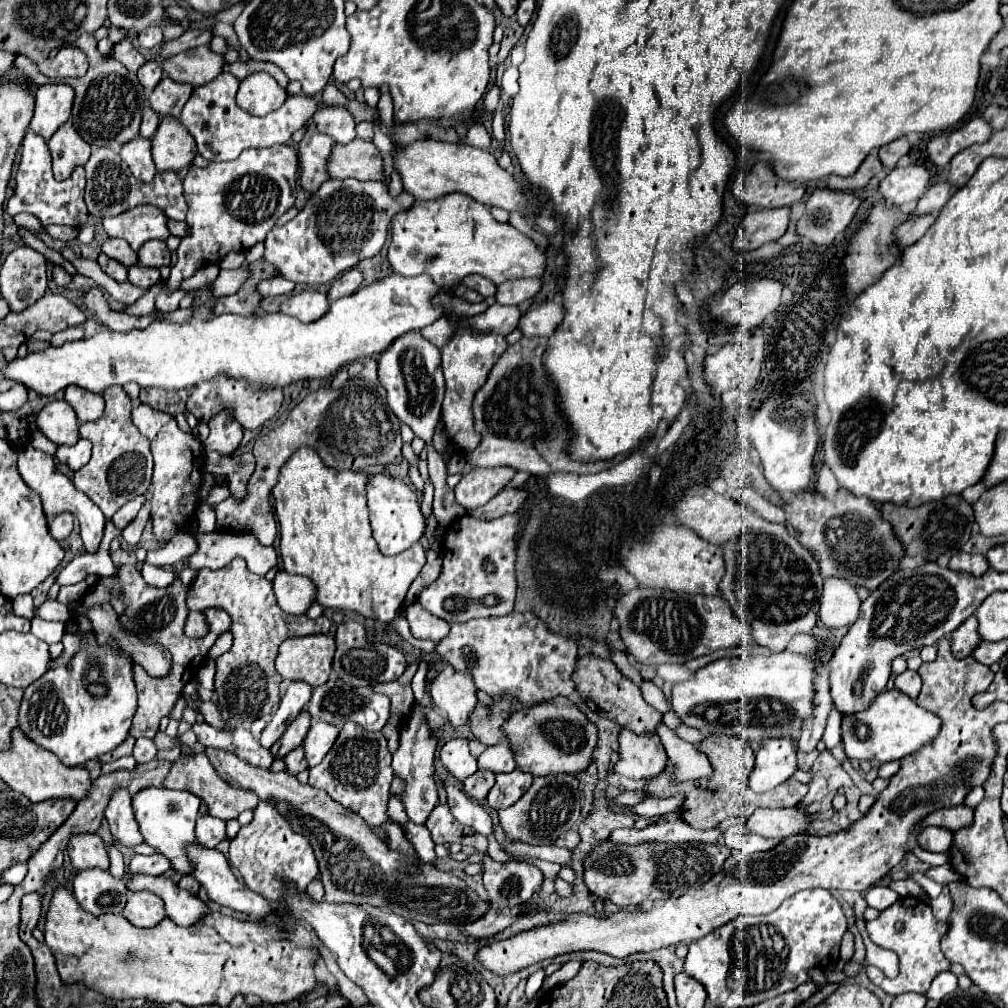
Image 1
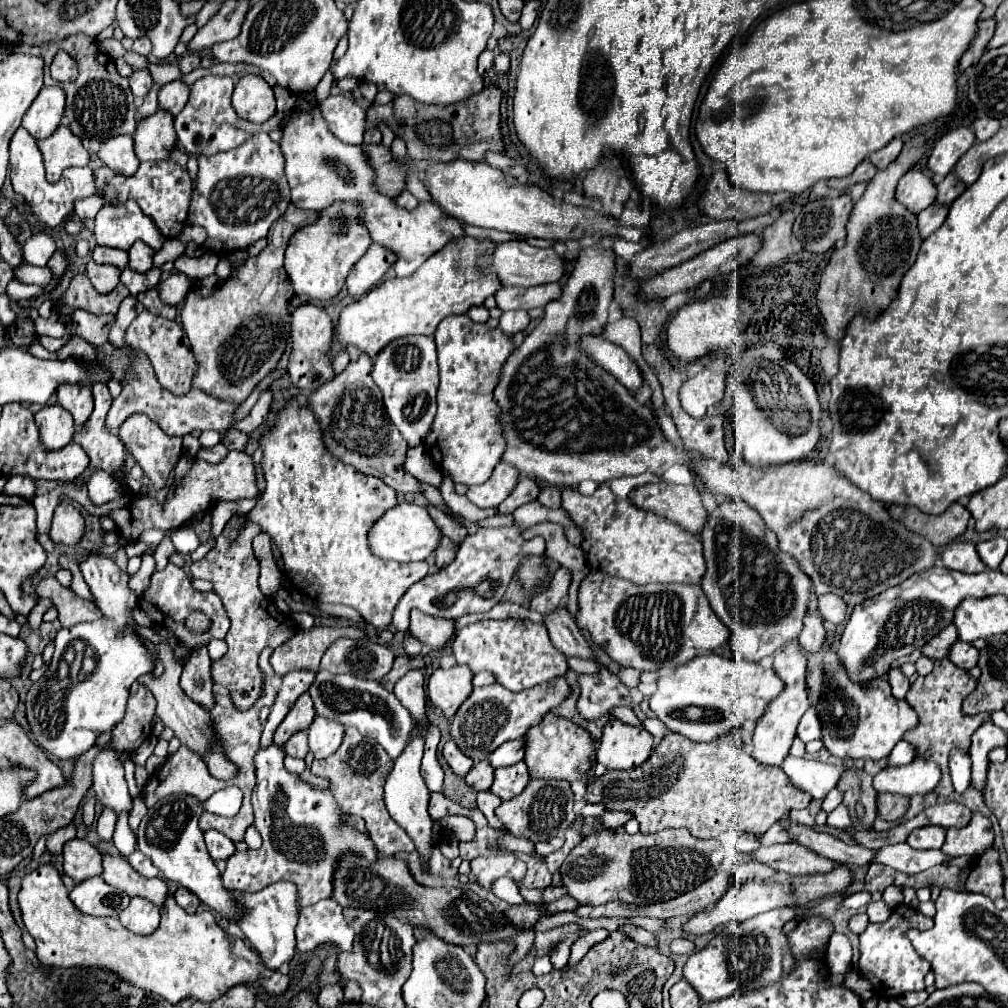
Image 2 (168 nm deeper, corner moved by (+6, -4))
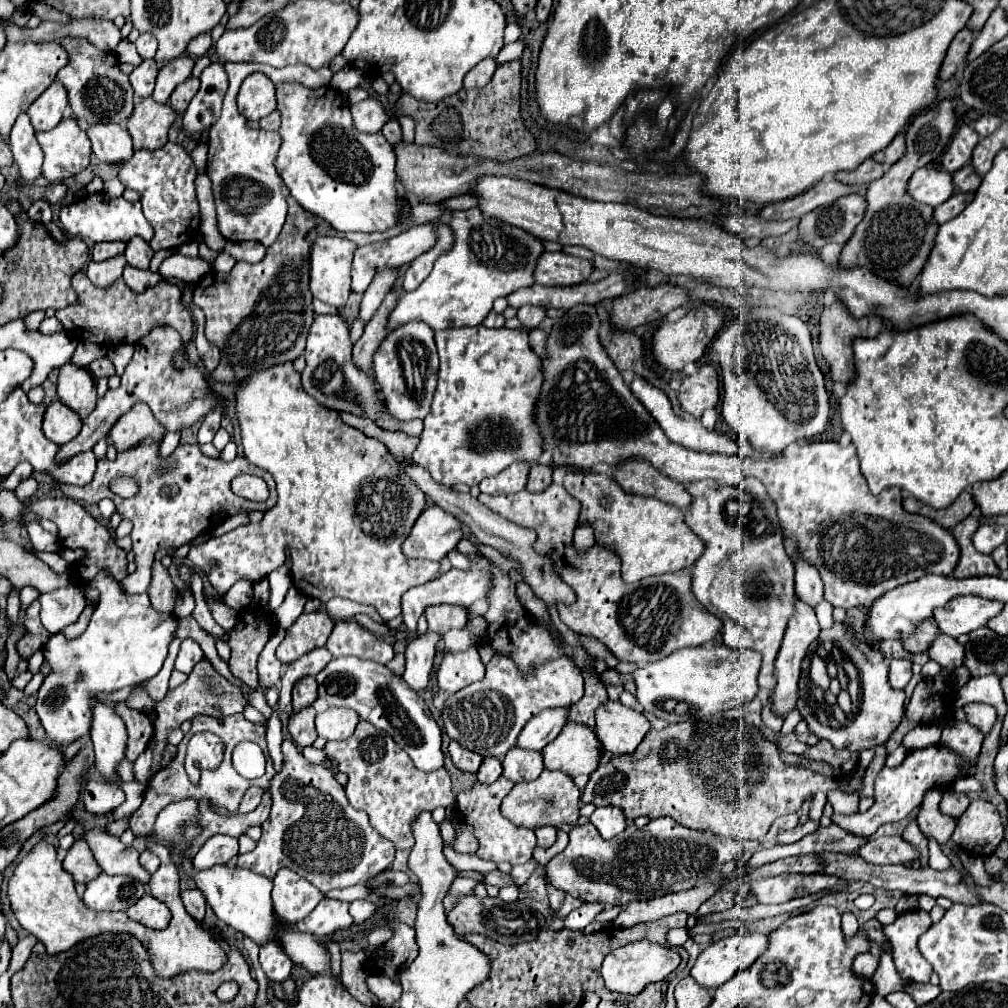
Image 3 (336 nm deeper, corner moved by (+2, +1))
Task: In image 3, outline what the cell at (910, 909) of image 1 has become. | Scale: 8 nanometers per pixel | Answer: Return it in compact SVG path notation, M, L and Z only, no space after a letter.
M910 910L898 914L892 924L882 926L886 938L892 942L894 948L894 964L898 974L904 980L912 982L930 982L932 968L926 958L918 952L918 936L930 928L932 920L924 910Z

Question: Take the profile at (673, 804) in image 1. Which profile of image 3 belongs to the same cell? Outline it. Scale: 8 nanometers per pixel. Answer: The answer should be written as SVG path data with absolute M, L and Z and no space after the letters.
M614 806L596 808L594 814L590 816L590 822L598 828L602 838L614 838L626 828L626 818L622 816L622 810Z

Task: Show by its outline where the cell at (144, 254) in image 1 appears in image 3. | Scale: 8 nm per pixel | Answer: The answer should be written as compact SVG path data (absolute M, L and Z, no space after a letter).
M138 236L128 242L126 252L124 252L128 264L134 266L134 268L142 268L142 270L148 268L150 260L152 260L152 254L154 254L154 250L150 248L150 244L146 240L138 238Z

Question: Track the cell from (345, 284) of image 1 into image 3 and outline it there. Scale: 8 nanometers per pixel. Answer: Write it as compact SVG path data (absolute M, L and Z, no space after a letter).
M422 224L422 226L414 226L394 238L388 238L384 242L372 242L368 246L360 246L354 252L354 260L352 260L352 290L354 292L364 292L368 288L368 284L372 282L372 278L376 276L376 272L384 270L384 268L400 268L410 264L410 260L414 260L416 256L420 256L422 252L430 250L434 246L434 230L430 224Z

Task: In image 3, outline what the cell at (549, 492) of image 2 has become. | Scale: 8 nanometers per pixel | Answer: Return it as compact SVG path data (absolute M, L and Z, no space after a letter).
M550 484L538 494L530 494L526 490L506 496L480 494L478 500L506 520L536 530L538 540L534 548L538 548L538 552L546 552L546 556L554 560L556 572L578 598L572 606L558 604L560 618L574 632L600 640L620 660L636 664L658 662L680 648L702 646L720 634L722 622L694 600L690 570L648 576L640 582L626 584L620 576L620 562L610 550L592 546L586 552L576 552L572 546L572 534L580 506L578 500L564 492L562 486Z

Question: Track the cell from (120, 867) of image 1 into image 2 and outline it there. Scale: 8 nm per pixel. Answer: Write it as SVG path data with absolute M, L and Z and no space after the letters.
M104 807L102 813L100 813L100 817L98 817L98 823L96 823L100 839L110 841L112 839L112 833L114 833L114 825L116 825L116 813L114 813L114 809Z

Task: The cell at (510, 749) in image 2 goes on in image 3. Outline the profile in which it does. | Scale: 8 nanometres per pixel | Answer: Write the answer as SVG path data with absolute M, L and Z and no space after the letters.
M568 710L540 712L522 728L516 746L524 750L542 750L550 740L554 740L560 734L562 726L566 724L566 716Z

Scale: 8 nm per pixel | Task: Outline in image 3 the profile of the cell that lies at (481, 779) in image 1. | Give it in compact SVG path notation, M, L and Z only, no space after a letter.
M484 758L480 770L478 770L478 782L492 784L502 776L502 764L498 758Z

